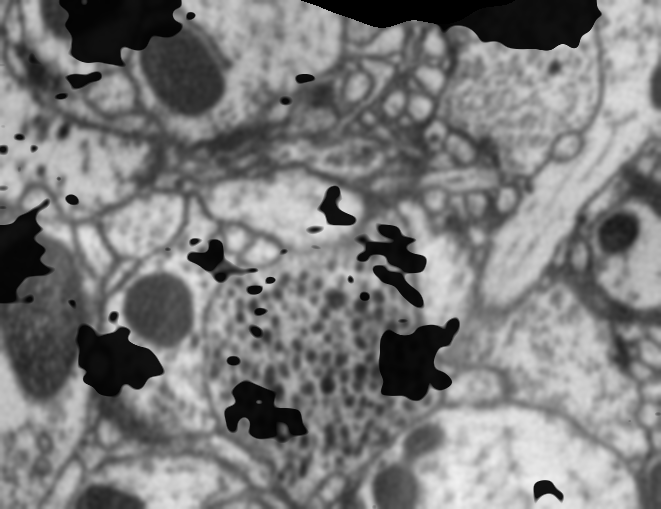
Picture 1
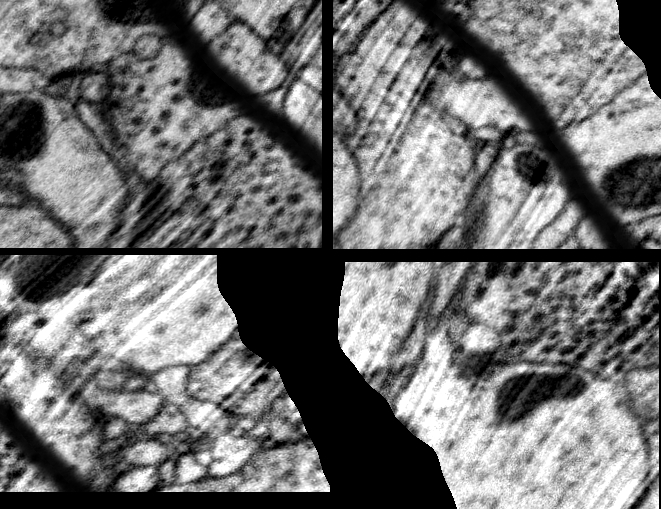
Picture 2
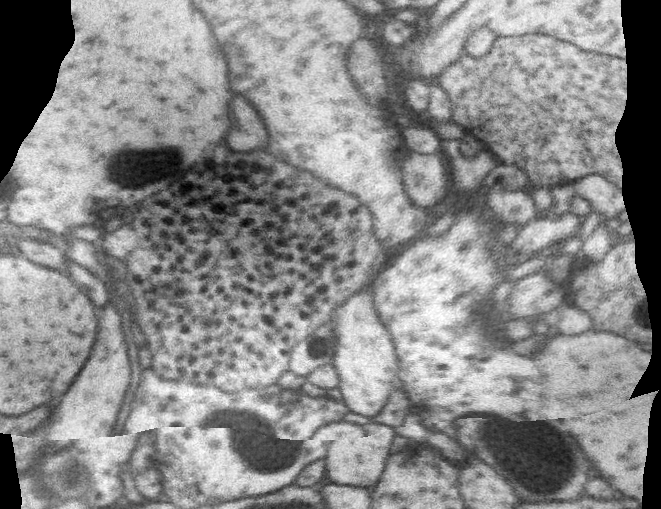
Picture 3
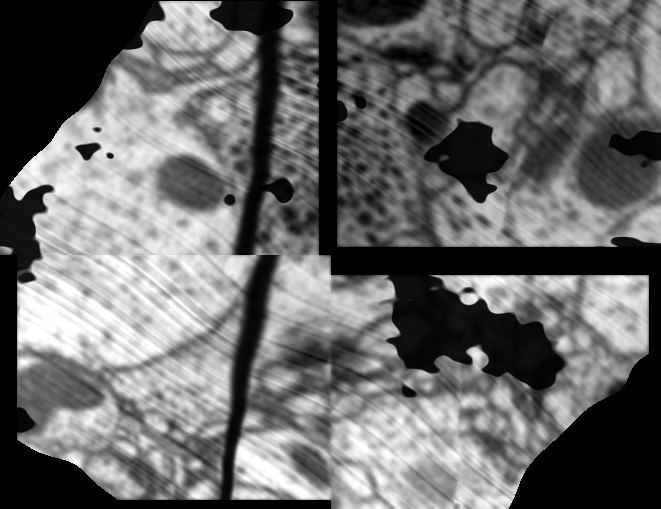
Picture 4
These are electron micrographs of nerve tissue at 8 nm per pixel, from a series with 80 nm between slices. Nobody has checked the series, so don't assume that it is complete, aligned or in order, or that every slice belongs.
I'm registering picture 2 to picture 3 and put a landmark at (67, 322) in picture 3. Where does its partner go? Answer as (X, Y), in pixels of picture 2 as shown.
(406, 273)

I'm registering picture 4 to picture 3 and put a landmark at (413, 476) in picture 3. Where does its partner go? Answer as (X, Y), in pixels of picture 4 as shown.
(550, 47)

